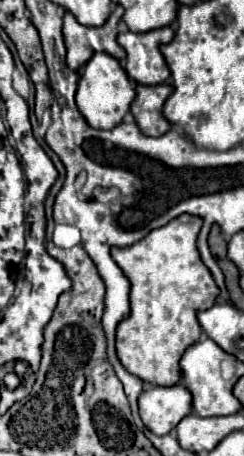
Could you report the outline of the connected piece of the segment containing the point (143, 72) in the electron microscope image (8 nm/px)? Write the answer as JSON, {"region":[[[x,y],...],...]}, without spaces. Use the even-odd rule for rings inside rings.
{"region":[[[170,26],[134,34],[118,34],[120,46],[126,50],[126,72],[138,84],[164,84],[170,80],[170,68],[158,48],[158,44],[168,44],[174,38]]]}

